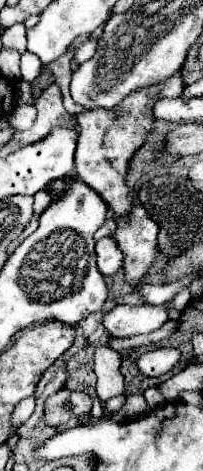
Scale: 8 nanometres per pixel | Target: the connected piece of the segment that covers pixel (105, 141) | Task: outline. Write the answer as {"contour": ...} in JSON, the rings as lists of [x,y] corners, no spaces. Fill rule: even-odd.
{"contour":[[[177,71],[163,83],[135,89],[121,103],[119,109],[91,109],[77,115],[79,139],[75,151],[75,171],[81,181],[85,181],[91,189],[95,189],[101,195],[103,201],[107,201],[107,205],[115,211],[115,215],[125,215],[133,207],[133,199],[127,195],[129,189],[125,187],[125,175],[129,159],[143,145],[145,135],[153,127],[155,121],[153,103],[161,97],[179,97],[181,89],[183,89],[181,71]]]}

